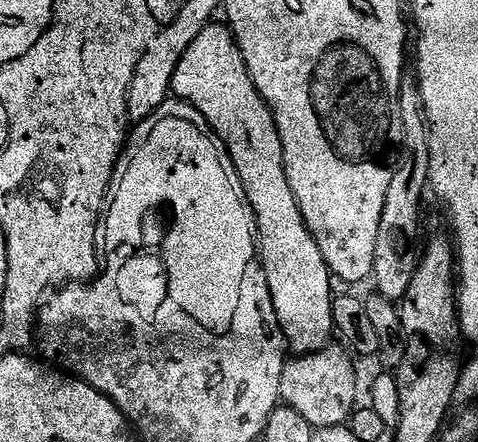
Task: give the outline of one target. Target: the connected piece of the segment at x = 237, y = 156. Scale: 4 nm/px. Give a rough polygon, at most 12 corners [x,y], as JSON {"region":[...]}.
{"region":[[227,23],[171,95],[228,148],[296,354],[333,339],[334,277],[286,176],[282,138]]}

